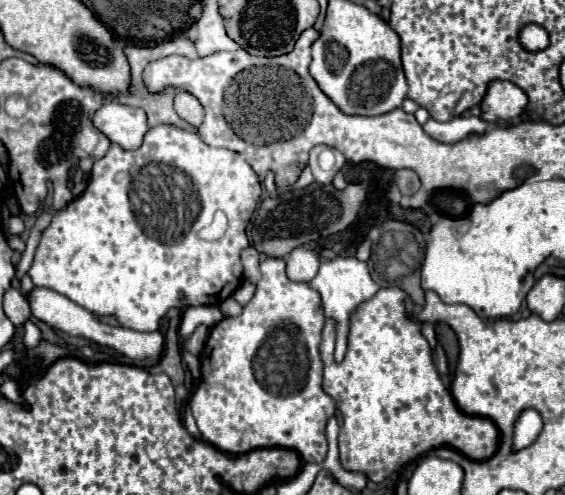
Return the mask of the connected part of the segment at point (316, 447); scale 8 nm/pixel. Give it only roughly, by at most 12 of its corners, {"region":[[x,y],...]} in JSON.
{"region":[[282,258],[210,330],[190,398],[222,452],[322,462],[326,318]]}

